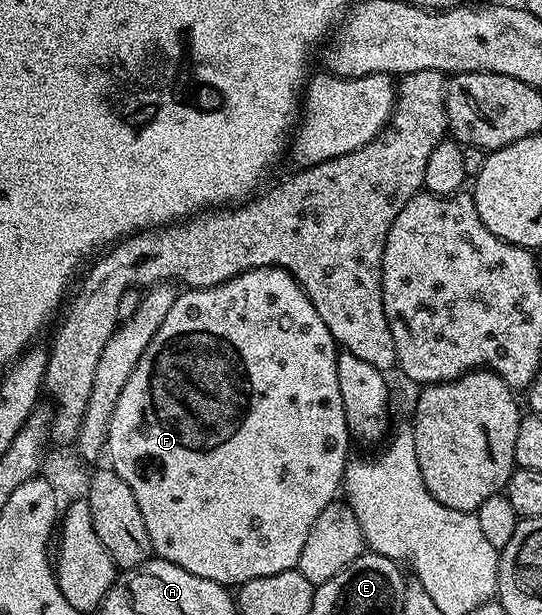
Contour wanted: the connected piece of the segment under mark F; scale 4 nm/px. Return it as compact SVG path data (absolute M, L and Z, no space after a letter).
M276 266L254 268L217 286L201 290L185 289L183 292L177 293L174 308L170 308L166 320L162 320L162 328L158 328L158 332L154 332L154 340L150 340L146 352L142 352L142 360L138 360L138 364L134 364L134 372L130 372L130 380L126 380L126 388L122 388L122 396L118 396L118 404L114 408L114 416L110 420L106 443L106 458L112 461L109 462L111 469L116 470L118 476L122 476L122 480L126 480L126 484L130 484L130 492L134 492L134 500L138 500L138 508L142 508L142 520L146 520L146 532L150 532L150 544L155 557L165 558L170 564L178 564L178 568L186 568L186 572L194 572L194 576L202 576L202 580L214 580L229 588L239 588L245 582L258 580L258 576L274 576L278 572L286 572L299 567L302 548L306 548L306 536L310 536L310 528L314 528L314 520L318 520L322 508L337 501L342 490L344 470L350 461L350 453L348 454L350 431L346 424L346 412L342 408L342 392L338 392L337 353L337 344L330 336L330 328L326 328L326 324L322 324L322 316L318 316L318 308L314 308L311 300L304 295L304 289L296 283L294 276L290 276L285 270L280 270Z

